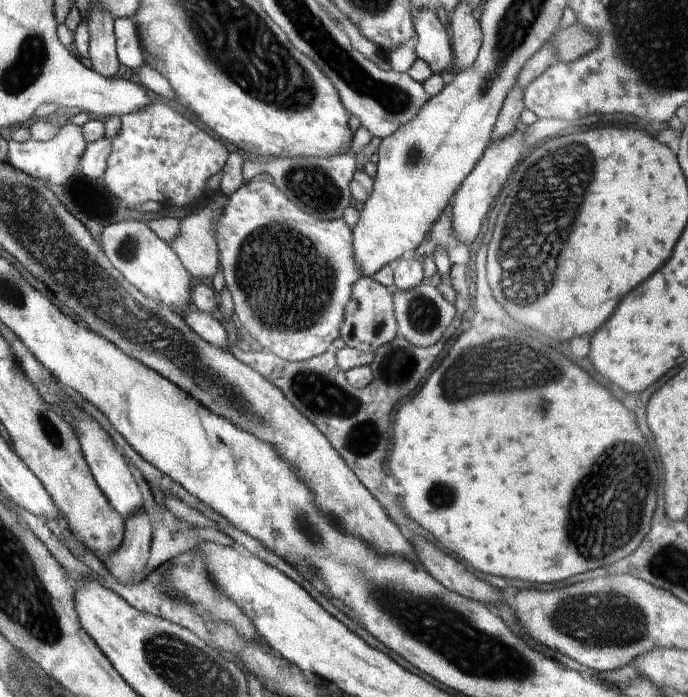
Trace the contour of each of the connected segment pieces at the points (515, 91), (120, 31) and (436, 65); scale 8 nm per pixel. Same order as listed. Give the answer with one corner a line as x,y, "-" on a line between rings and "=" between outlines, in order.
514,84
514,88
508,92
506,100
500,110
500,114
496,119
494,128
492,129
491,142
504,140
506,136
510,136
516,129
516,124
520,121
520,114
524,110
523,93
520,86
=
116,18
114,34
118,60
128,68
140,68
146,64
143,59
134,21
130,18
=
418,8
411,15
417,36
414,43
417,58
424,60
433,74
454,71
449,70
449,66
454,65
451,38
436,12
429,8

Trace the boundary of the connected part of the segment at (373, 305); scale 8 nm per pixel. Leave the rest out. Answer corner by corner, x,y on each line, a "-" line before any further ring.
364,276
358,282
354,282
352,296
346,304
340,333
346,347
360,352
374,353
382,344
392,342
396,335
397,322
392,292
370,277

